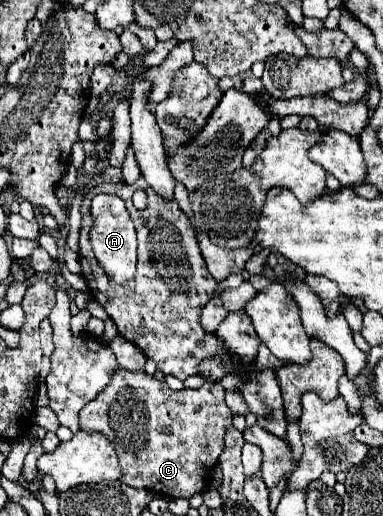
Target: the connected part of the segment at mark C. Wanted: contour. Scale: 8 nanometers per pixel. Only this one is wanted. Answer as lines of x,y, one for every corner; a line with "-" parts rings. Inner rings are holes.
118,367
110,383
82,407
80,411
80,429
88,433
102,433
110,439
116,449
116,455
122,465
122,481
130,487
150,489
158,495
170,499
182,497
190,499
196,493
202,493
208,485
208,475
218,463
218,457
224,447
226,427
232,423
232,411
224,401
224,387
220,383
204,383
200,389
182,389
172,391
168,385
148,375
146,371
128,371

